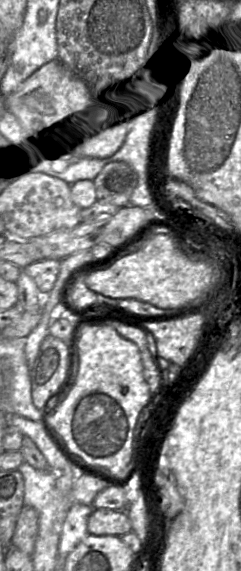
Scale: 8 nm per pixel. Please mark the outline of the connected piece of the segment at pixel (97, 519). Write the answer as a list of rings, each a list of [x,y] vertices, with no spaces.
[[[93,509],[88,518],[88,533],[96,536],[123,536],[132,531],[131,521],[125,510]]]

